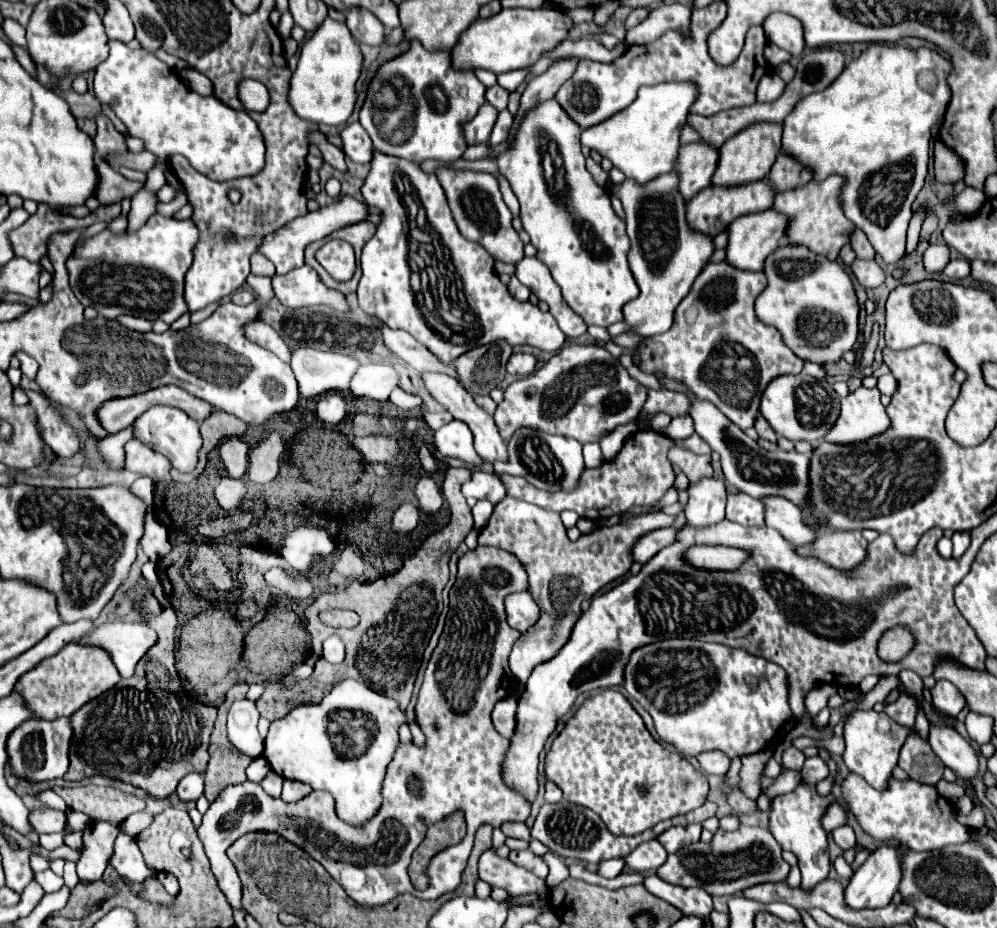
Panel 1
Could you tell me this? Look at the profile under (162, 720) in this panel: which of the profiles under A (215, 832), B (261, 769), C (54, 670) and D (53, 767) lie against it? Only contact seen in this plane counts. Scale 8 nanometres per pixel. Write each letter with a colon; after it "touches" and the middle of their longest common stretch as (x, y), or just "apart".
A: touches (225, 787)
B: touches (246, 768)
C: touches (95, 697)
D: touches (70, 741)

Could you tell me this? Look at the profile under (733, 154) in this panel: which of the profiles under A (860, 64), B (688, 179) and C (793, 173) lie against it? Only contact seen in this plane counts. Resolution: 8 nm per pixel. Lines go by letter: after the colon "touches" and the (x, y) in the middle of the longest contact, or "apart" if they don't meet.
A: touches (781, 137)
B: touches (716, 166)
C: touches (773, 163)

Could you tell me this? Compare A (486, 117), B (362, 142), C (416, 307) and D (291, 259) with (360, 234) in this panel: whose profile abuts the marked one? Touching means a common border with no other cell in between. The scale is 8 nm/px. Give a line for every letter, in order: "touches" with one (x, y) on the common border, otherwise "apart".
A: apart
B: apart
C: touches (366, 242)
D: touches (346, 226)

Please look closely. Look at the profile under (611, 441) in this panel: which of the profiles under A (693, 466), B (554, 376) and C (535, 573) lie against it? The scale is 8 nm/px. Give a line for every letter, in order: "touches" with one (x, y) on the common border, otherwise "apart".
A: apart
B: touches (615, 428)
C: apart

